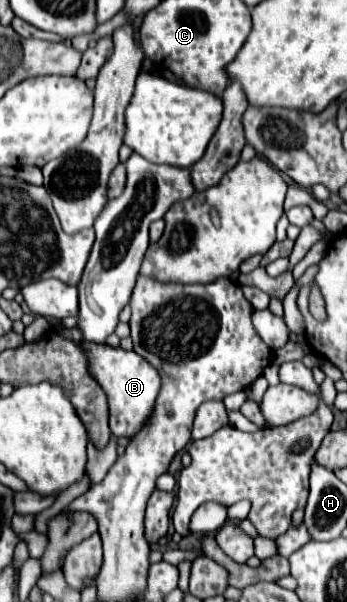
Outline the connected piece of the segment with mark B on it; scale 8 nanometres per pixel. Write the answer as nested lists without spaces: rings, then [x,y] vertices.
[[[83,343],[83,349],[89,355],[89,371],[97,379],[97,383],[107,393],[109,401],[109,427],[115,437],[135,437],[153,417],[157,395],[161,389],[159,371],[145,361],[135,351],[123,351],[121,347],[113,349],[109,345],[105,347],[89,347],[89,343]]]

